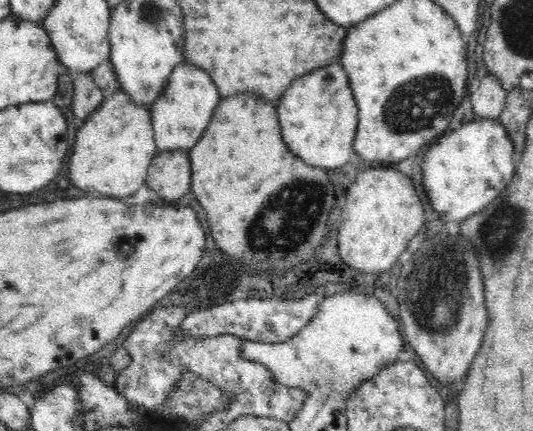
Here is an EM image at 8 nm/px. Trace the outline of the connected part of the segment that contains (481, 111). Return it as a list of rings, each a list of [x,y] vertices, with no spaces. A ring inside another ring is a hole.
[[[487,75],[474,83],[469,96],[476,118],[497,120],[504,108],[507,93],[492,75]]]

